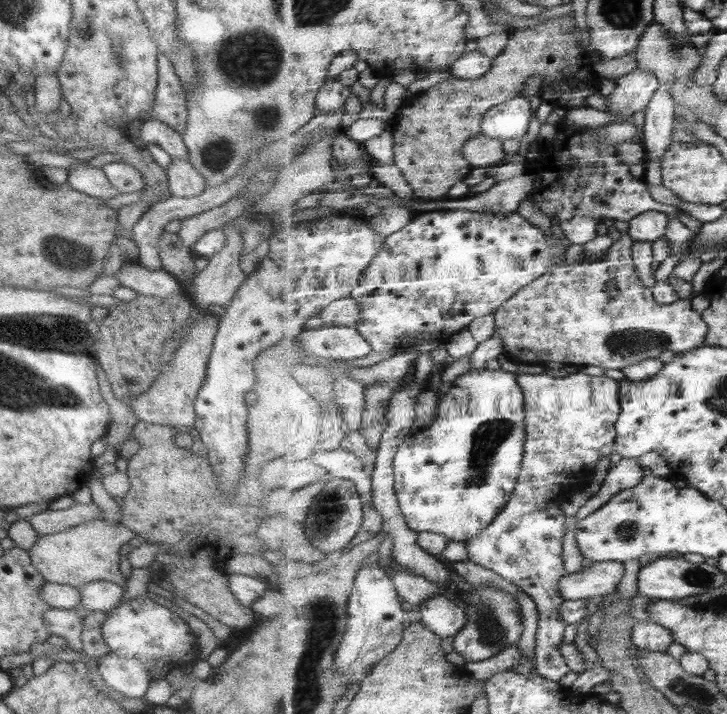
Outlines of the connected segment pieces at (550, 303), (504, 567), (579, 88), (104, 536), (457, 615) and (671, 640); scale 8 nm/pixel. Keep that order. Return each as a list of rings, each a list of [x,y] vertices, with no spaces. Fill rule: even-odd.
[[[623,234],[621,240],[614,242],[605,259],[561,264],[505,301],[493,314],[496,317],[495,336],[502,340],[504,356],[516,364],[535,364],[545,368],[559,363],[562,366],[589,365],[621,371],[642,360],[657,358],[665,350],[686,353],[705,345],[709,327],[703,315],[691,308],[691,299],[680,298],[666,305],[654,299],[654,289],[643,286],[633,262],[633,242],[630,235]]]
[[[580,372],[565,377],[539,374],[518,374],[526,407],[526,453],[514,492],[503,510],[481,533],[471,537],[466,543],[468,560],[493,570],[513,584],[518,585],[536,603],[538,609],[538,630],[535,670],[544,678],[561,683],[570,672],[570,666],[563,657],[561,645],[567,626],[559,615],[561,605],[566,601],[559,592],[559,583],[568,574],[563,563],[563,540],[567,536],[567,516],[563,514],[563,504],[573,496],[575,484],[588,485],[592,480],[592,470],[604,458],[616,452],[616,426],[622,412],[619,383],[604,374],[589,376]]]
[[[569,15],[557,19],[549,19],[539,23],[531,29],[518,29],[512,31],[507,48],[496,59],[492,69],[478,79],[463,80],[462,78],[449,76],[445,81],[437,83],[427,91],[419,92],[411,96],[411,100],[393,117],[393,136],[395,141],[394,152],[396,154],[396,166],[403,172],[405,180],[414,190],[414,197],[420,199],[446,198],[451,186],[464,182],[469,177],[472,165],[466,160],[463,148],[467,142],[483,133],[483,120],[489,109],[507,101],[513,101],[525,88],[525,82],[529,76],[539,74],[543,78],[540,96],[547,102],[554,103],[564,111],[587,107],[585,98],[599,92],[599,79],[592,69],[586,52],[577,47],[576,34],[574,34],[575,22]]]
[[[98,517],[67,530],[38,536],[27,552],[32,565],[47,582],[73,585],[78,589],[94,580],[107,580],[123,586],[126,578],[119,573],[118,552],[121,545],[131,540],[134,535],[127,527],[107,524]]]
[[[445,594],[431,597],[420,608],[420,622],[443,639],[455,638],[467,626],[466,608]]]
[[[639,616],[635,624],[633,643],[641,650],[668,653],[675,643],[675,638],[665,626]]]

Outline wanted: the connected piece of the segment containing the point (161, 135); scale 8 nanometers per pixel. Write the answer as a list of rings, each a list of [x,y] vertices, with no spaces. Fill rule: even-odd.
[[[147,119],[139,129],[139,138],[145,146],[159,146],[170,158],[181,158],[185,161],[189,158],[182,142],[182,135],[160,120]]]

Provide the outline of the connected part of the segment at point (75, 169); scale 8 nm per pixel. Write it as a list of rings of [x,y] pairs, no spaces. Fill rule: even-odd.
[[[82,162],[68,169],[66,183],[76,192],[101,200],[109,200],[121,194],[109,184],[99,168],[92,168],[86,162]]]

